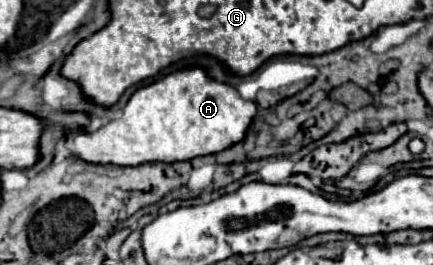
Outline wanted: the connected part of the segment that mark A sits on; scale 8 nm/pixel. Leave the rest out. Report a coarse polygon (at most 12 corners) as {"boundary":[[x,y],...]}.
{"boundary":[[203,69],[73,131],[89,163],[175,163],[243,141],[257,105]]}

